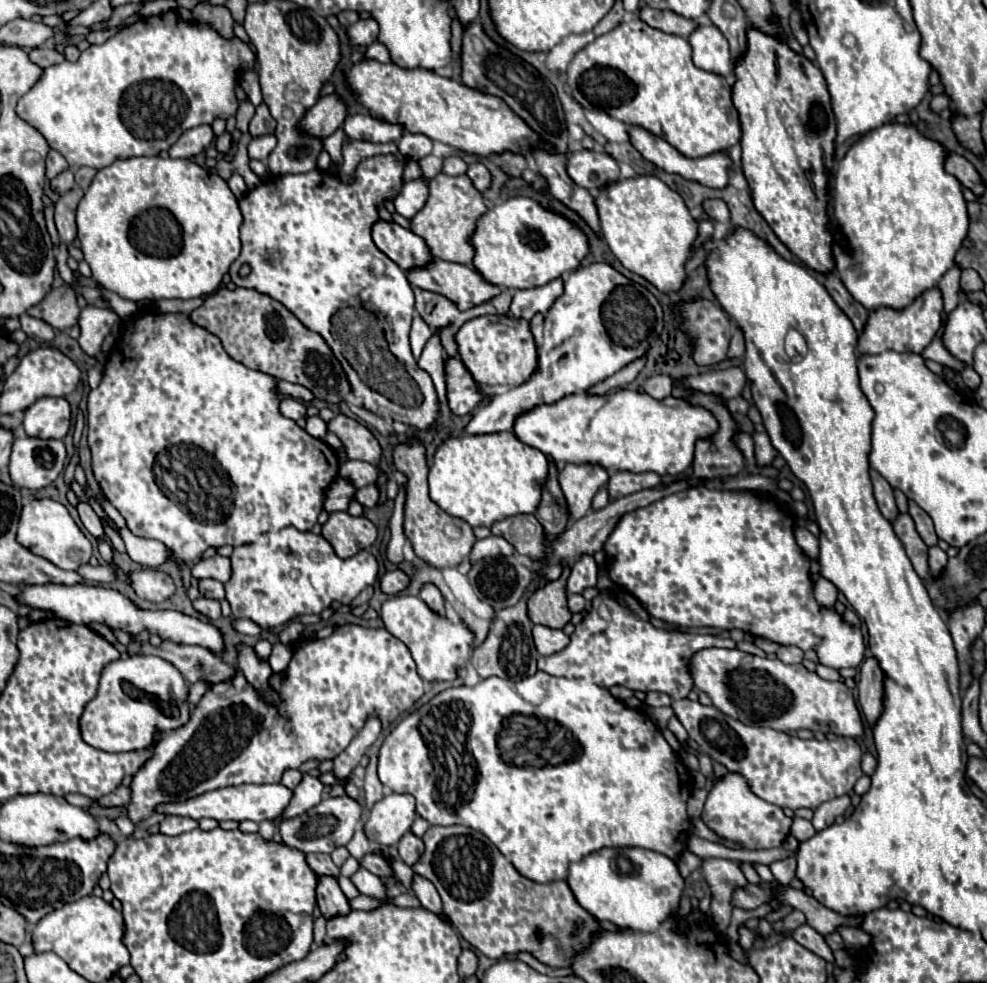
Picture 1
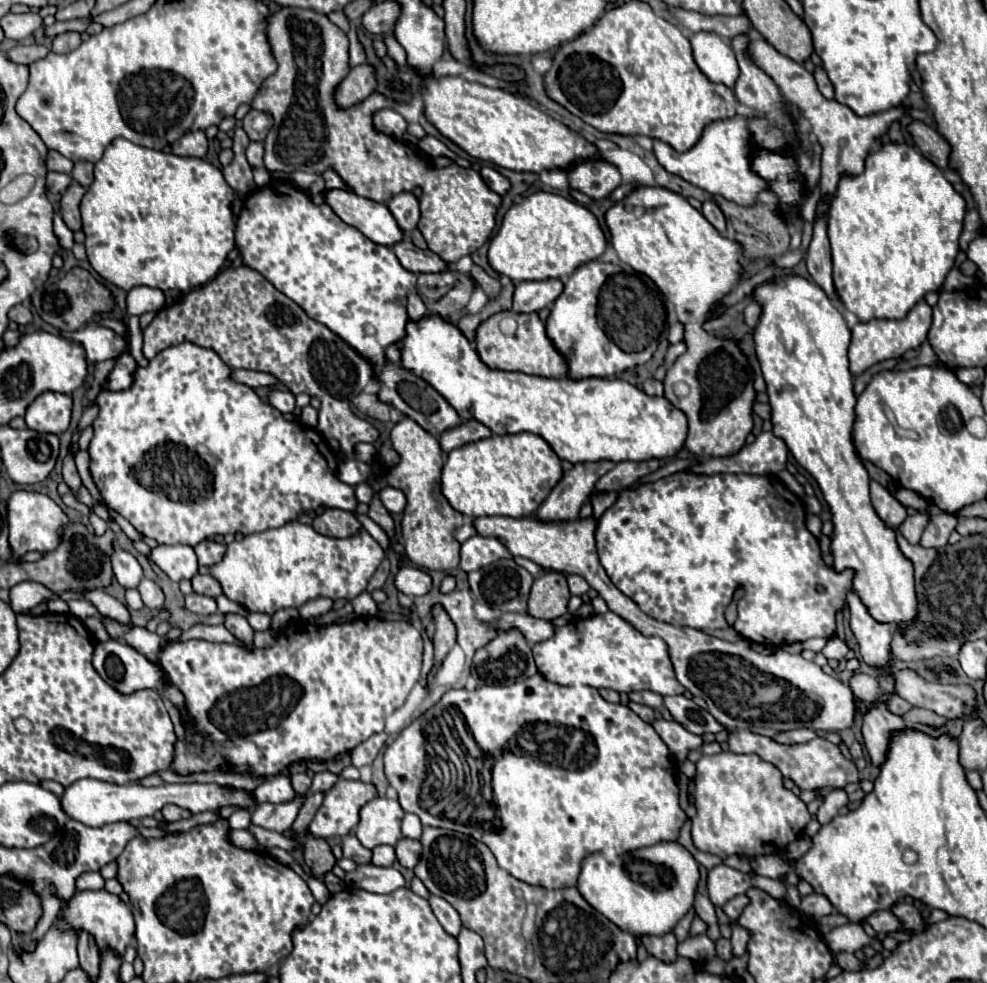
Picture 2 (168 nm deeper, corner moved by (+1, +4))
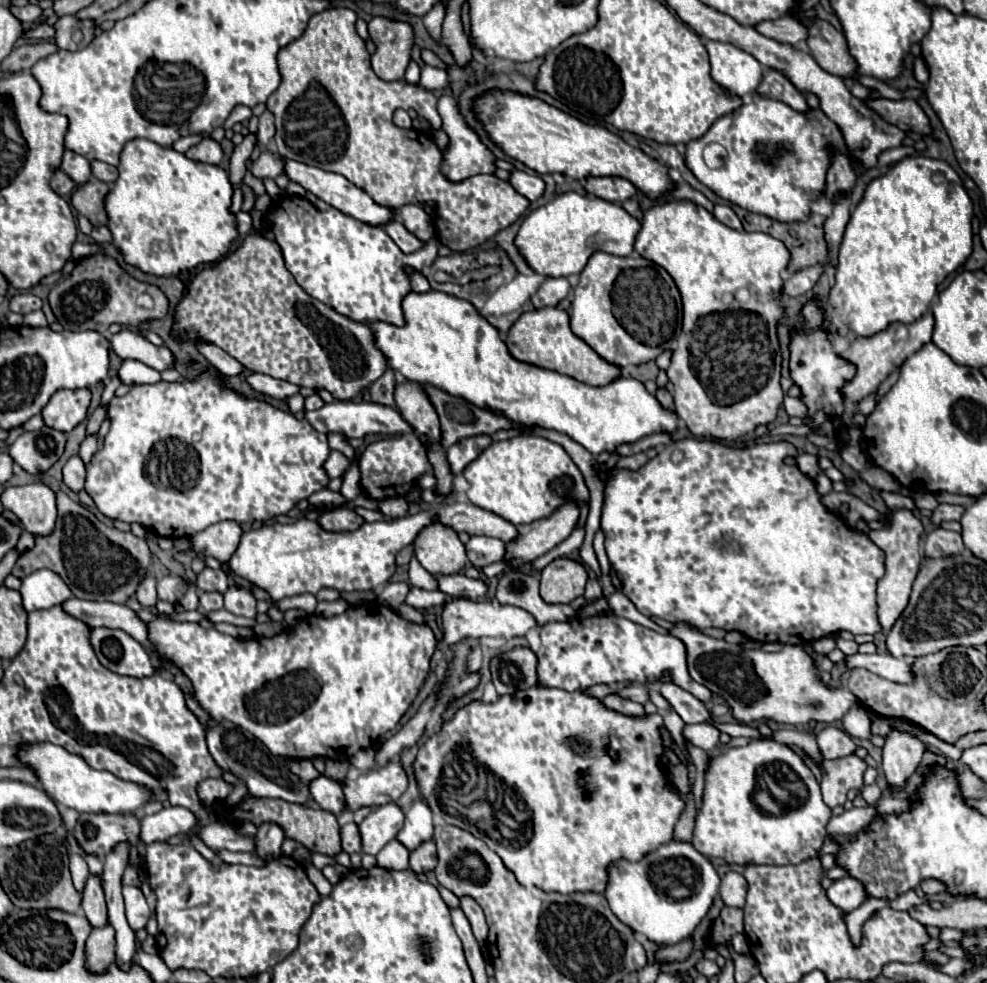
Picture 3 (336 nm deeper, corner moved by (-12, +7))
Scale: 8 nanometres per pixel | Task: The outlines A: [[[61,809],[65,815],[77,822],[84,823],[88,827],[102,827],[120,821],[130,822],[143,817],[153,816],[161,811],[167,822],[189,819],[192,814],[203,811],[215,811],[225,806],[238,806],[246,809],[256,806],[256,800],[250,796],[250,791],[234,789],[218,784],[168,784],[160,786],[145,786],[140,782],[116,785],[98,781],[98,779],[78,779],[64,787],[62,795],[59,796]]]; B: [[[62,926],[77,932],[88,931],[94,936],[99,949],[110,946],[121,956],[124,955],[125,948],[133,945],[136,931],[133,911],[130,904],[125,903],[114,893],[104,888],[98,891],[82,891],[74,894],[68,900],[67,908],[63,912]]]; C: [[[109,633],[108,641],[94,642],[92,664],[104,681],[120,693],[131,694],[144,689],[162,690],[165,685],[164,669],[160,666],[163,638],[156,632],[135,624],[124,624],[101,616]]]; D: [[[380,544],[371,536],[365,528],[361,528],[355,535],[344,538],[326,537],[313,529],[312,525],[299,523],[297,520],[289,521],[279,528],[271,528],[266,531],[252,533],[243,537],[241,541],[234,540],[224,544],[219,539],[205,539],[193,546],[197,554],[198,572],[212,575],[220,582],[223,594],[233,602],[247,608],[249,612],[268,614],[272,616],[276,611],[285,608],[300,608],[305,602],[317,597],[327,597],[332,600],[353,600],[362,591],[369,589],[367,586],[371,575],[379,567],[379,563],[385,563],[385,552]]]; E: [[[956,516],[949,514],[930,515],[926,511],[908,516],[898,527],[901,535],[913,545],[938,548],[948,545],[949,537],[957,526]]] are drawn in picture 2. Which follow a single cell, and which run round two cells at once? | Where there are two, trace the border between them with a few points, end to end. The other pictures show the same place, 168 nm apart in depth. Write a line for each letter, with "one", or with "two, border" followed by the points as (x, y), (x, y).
A: two, border (160, 810), (164, 805), (173, 803), (182, 806), (191, 814)
B: one
C: two, border (111, 639), (115, 638), (125, 642), (149, 661), (159, 666)
D: two, border (226, 545), (224, 554), (219, 562), (200, 566)
E: two, border (931, 515), (926, 527), (922, 531), (918, 544)

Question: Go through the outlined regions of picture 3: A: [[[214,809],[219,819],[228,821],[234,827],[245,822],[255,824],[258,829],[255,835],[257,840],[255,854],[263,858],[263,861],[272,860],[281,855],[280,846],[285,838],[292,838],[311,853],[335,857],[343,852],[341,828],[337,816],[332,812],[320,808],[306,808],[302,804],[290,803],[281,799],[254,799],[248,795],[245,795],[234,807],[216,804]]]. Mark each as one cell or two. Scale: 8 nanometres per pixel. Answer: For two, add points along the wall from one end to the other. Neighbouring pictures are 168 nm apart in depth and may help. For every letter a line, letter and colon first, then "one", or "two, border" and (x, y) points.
A: two, border (257, 827), (264, 820), (273, 820), (281, 826), (286, 837)

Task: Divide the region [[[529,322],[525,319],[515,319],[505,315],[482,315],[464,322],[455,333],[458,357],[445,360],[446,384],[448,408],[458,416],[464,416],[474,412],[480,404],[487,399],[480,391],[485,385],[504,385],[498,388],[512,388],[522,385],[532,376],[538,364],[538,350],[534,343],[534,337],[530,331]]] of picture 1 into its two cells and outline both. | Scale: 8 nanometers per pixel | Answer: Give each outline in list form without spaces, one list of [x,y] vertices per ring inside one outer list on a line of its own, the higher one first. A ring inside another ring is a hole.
[[[491,314],[470,319],[462,324],[454,337],[455,343],[457,343],[458,357],[479,386],[486,388],[485,385],[490,385],[490,387],[492,385],[504,385],[498,388],[512,388],[522,385],[532,376],[532,372],[535,371],[538,364],[539,352],[529,325],[525,319],[515,319],[511,315]]]
[[[459,357],[445,360],[448,408],[458,416],[474,412],[487,399]]]

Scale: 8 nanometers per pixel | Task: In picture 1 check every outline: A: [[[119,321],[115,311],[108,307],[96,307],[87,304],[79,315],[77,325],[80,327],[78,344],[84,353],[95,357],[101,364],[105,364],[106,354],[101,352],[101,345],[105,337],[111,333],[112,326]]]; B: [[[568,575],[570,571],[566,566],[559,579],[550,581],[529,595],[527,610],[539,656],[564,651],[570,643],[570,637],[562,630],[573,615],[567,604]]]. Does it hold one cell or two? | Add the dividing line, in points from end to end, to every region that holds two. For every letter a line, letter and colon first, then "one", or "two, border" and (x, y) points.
A: one
B: two, border (533, 624), (543, 624), (561, 630)

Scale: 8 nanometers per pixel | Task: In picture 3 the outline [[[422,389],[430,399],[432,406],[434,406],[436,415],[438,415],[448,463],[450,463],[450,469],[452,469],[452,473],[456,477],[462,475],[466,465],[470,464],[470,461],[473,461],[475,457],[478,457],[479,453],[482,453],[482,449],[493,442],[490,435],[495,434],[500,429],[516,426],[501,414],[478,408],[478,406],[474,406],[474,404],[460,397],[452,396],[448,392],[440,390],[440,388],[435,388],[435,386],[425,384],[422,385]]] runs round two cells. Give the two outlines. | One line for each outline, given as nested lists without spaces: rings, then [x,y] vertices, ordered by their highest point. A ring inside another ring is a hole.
[[[429,384],[422,385],[439,418],[443,445],[447,450],[467,437],[480,434],[492,435],[500,429],[516,426],[501,414],[481,409],[466,400],[452,396],[440,388]]]
[[[480,434],[464,438],[456,444],[450,445],[446,451],[452,473],[456,477],[462,475],[466,465],[470,464],[470,461],[473,461],[475,457],[478,457],[479,453],[482,453],[482,449],[488,447],[492,442],[493,439],[490,435]]]

